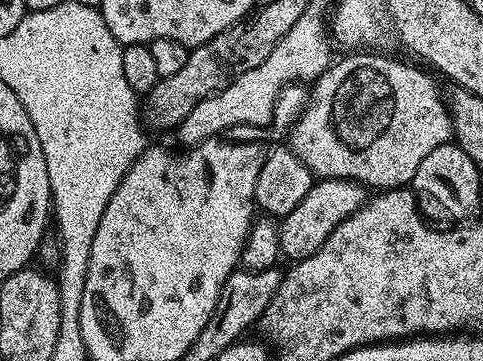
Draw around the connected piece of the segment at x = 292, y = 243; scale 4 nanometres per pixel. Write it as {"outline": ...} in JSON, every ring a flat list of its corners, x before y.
{"outline":[[323,178,314,181,311,192,307,192,307,196,299,200,299,204,290,214,280,219,279,229,284,257,289,257,290,263,296,264,319,252,327,236,331,236,331,232,365,205,366,201,367,190,360,182,351,182,347,178]]}

